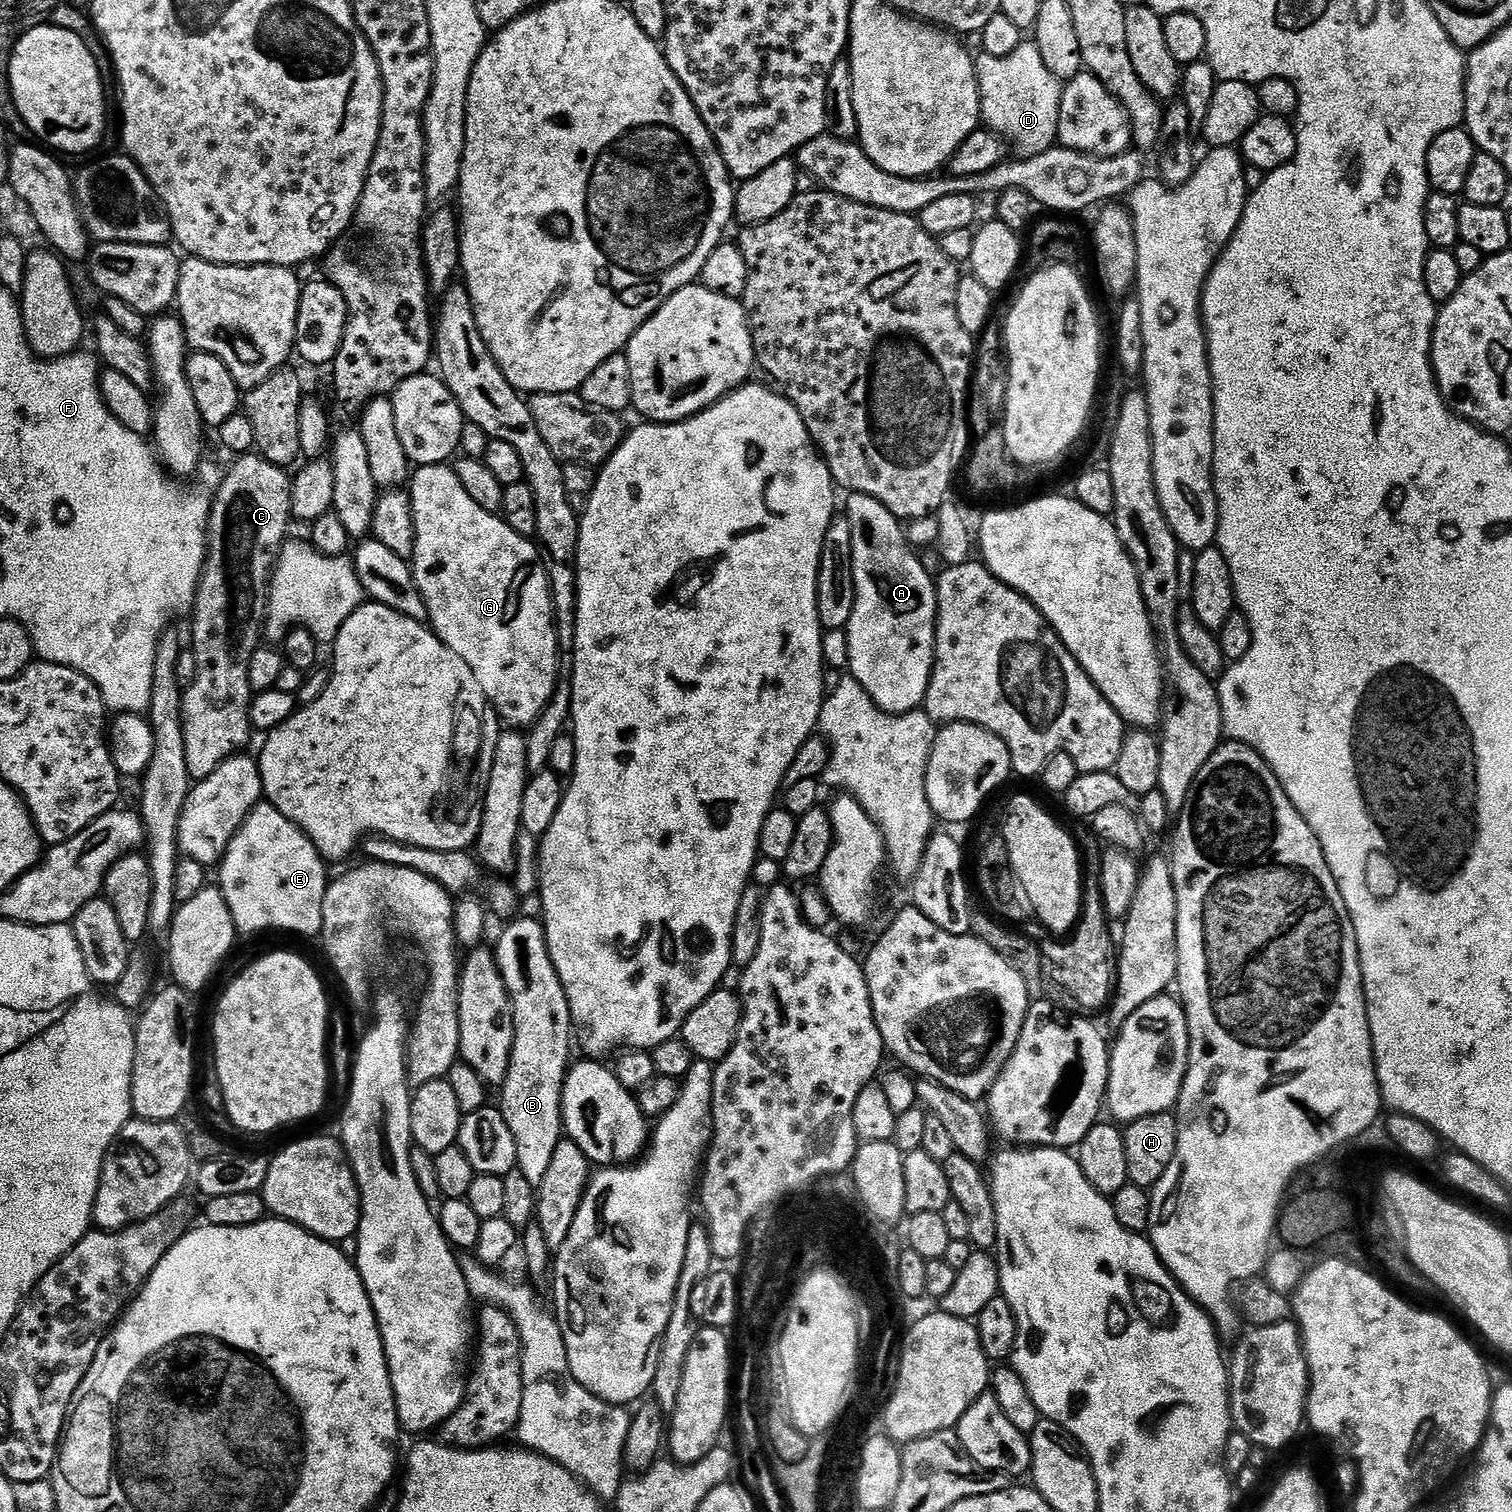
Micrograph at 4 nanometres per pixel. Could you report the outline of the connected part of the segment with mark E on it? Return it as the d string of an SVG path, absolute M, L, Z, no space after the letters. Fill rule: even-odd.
M261 802L256 805L256 808L246 817L245 822L241 825L240 830L230 842L230 846L224 852L224 859L218 865L220 871L220 881L218 887L220 893L226 898L226 902L230 906L230 914L232 921L236 923L237 933L252 936L255 932L268 932L271 928L277 928L280 932L297 932L300 936L320 936L322 930L322 902L324 901L324 892L329 886L330 875L326 869L325 861L320 855L320 851L316 849L315 842L299 828L294 822L290 822L290 818L286 818L286 814L279 812L275 806L267 802Z

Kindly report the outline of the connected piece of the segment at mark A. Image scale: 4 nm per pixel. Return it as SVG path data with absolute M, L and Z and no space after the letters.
M861 492L851 493L847 498L846 515L852 535L852 577L856 587L854 614L850 614L846 629L849 644L847 667L853 664L906 664L900 674L878 678L878 684L874 682L863 687L884 712L904 715L923 705L932 676L933 660L936 659L936 580L915 556L917 553L913 545L908 543L905 525L893 512L886 510L882 502Z

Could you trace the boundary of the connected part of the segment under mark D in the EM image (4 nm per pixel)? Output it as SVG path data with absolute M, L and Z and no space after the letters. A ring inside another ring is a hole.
M1022 42L1005 56L975 57L976 81L980 87L980 119L1001 140L1025 158L1050 150L1058 134L1058 114L1064 89L1062 81L1042 62L1035 42Z

